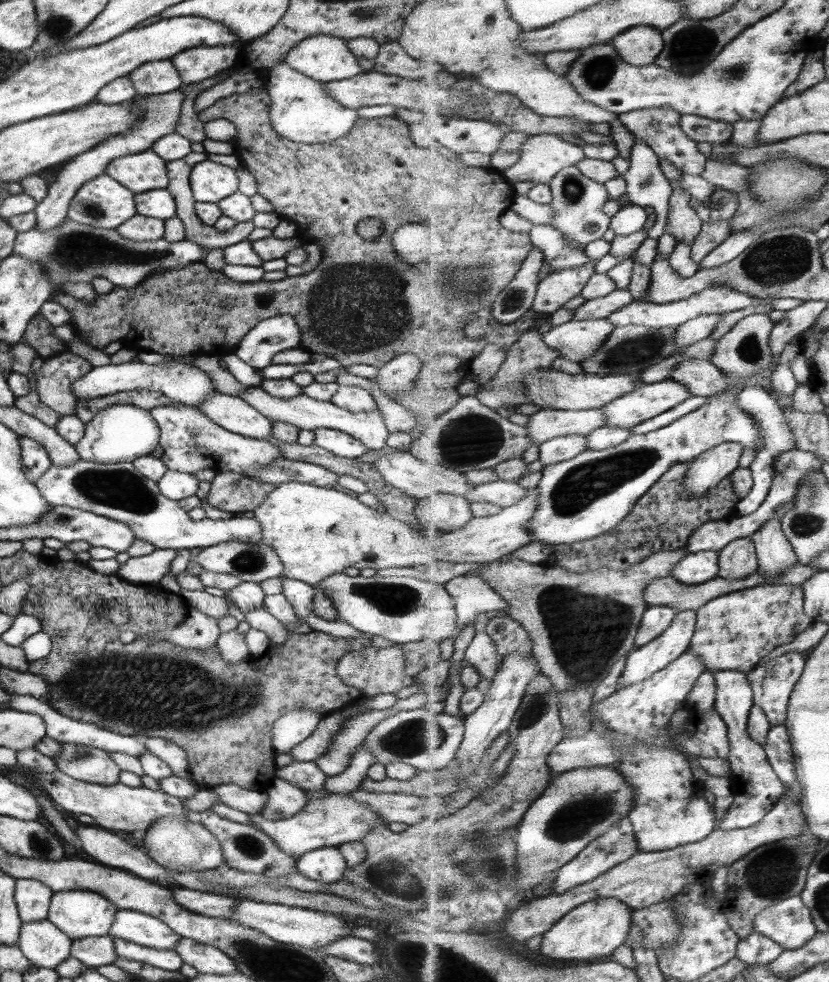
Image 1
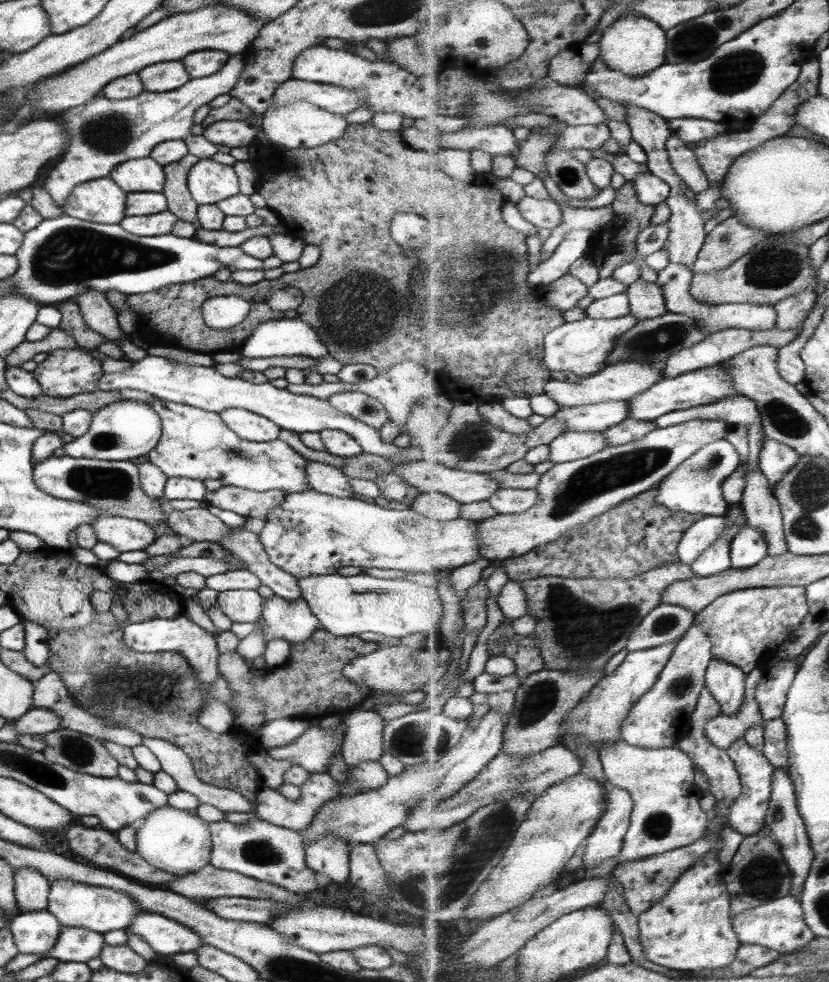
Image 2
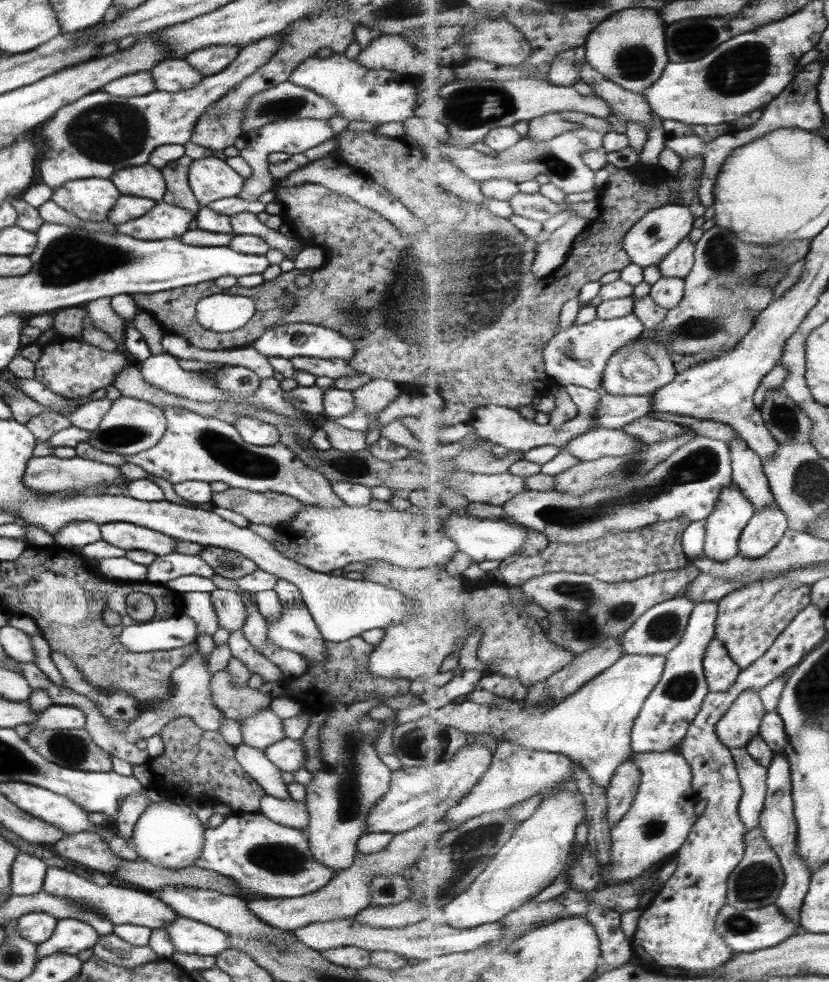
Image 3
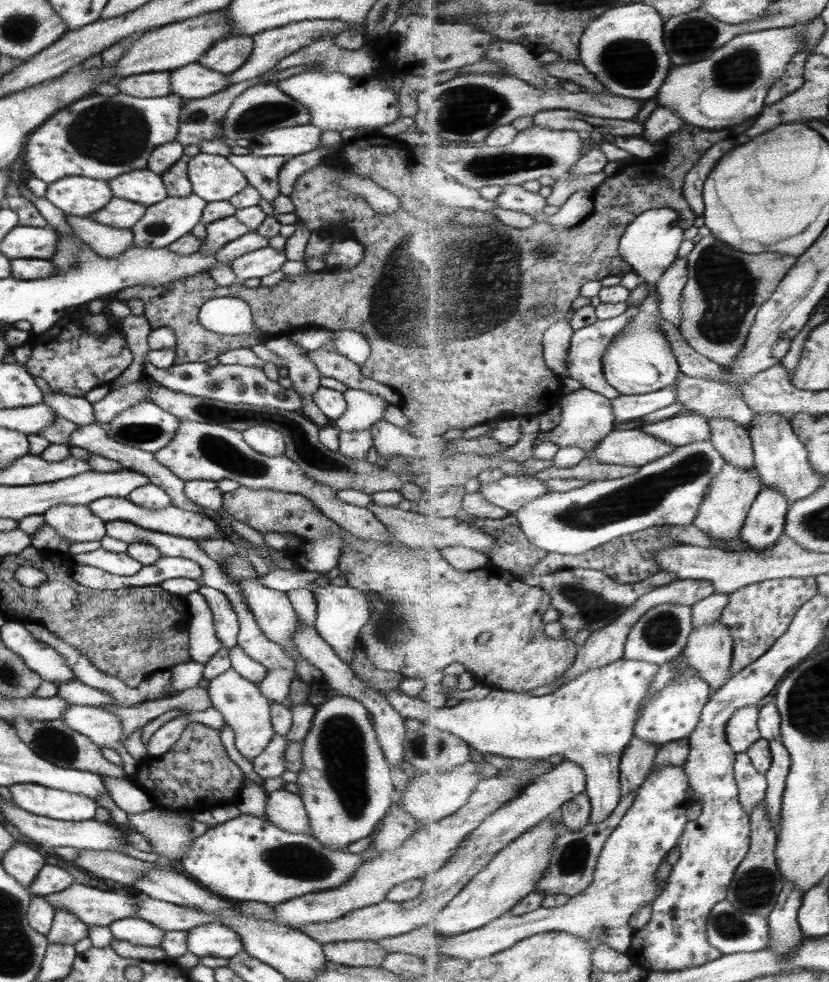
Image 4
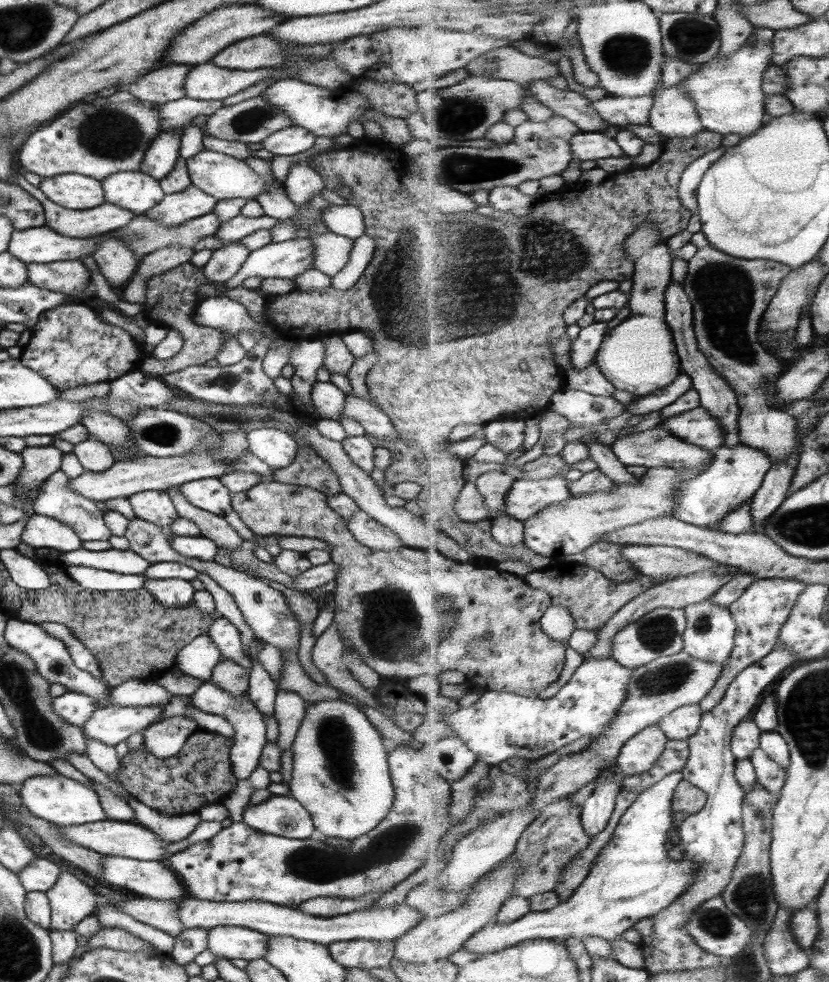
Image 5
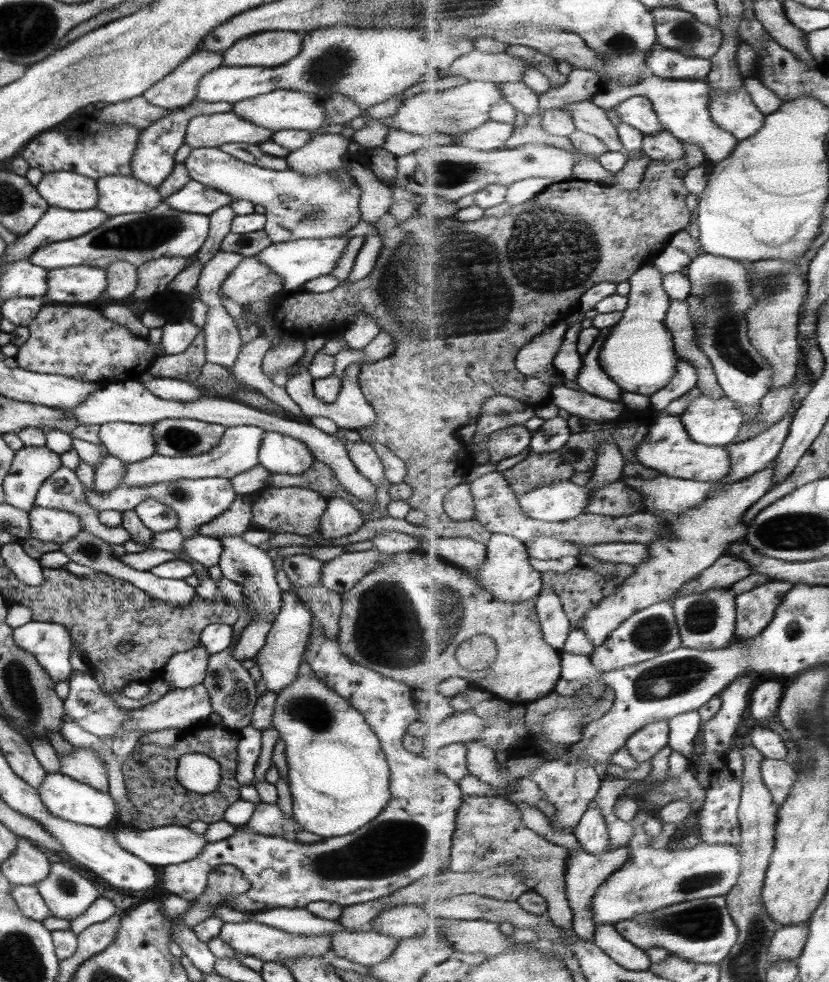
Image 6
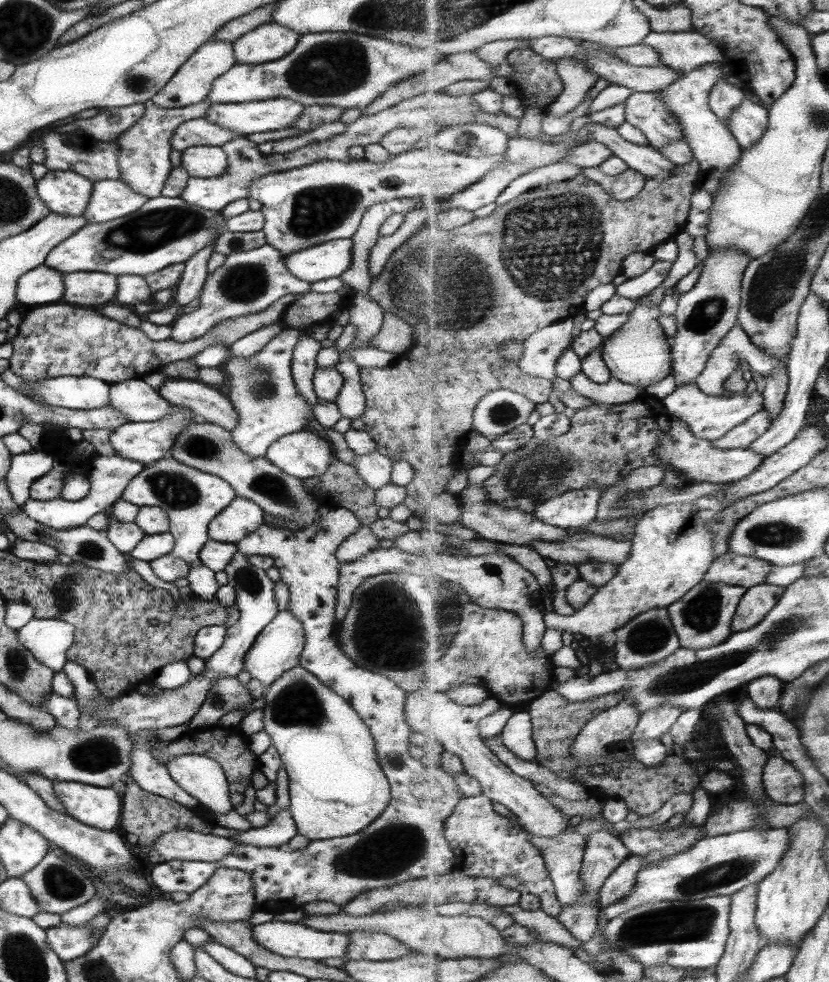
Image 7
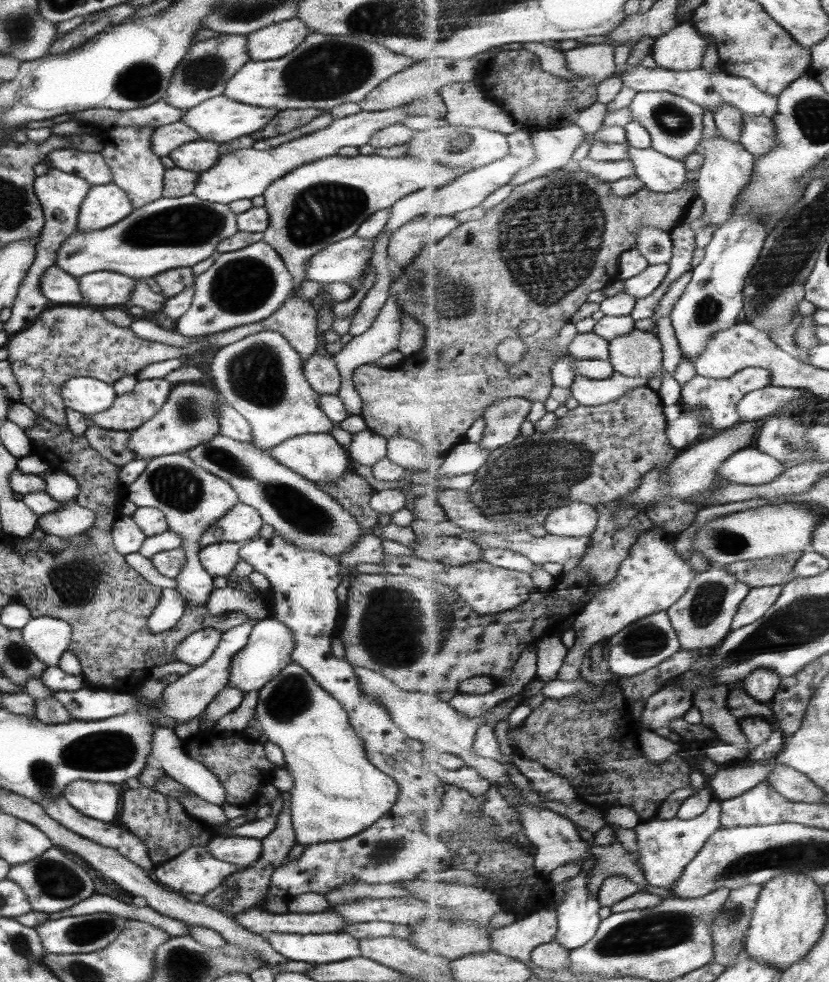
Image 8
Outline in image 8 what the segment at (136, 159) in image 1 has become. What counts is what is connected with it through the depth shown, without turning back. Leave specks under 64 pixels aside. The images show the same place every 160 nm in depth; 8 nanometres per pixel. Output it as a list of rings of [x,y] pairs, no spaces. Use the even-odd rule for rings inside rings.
[[[112,183],[90,186],[79,206],[76,231],[91,232],[119,223],[133,211],[129,197]]]

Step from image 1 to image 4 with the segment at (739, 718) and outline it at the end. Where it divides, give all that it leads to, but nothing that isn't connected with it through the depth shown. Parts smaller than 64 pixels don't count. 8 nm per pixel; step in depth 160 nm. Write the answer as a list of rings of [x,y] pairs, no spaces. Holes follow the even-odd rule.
[[[723,622],[707,624],[701,628],[694,628],[689,636],[688,647],[685,648],[685,657],[689,657],[689,663],[695,670],[709,682],[712,690],[719,690],[725,686],[733,676],[734,640],[727,625]],[[736,753],[734,769],[737,784],[740,787],[741,804],[744,804],[748,813],[751,814],[753,809],[766,797],[768,778],[757,771],[748,753]]]

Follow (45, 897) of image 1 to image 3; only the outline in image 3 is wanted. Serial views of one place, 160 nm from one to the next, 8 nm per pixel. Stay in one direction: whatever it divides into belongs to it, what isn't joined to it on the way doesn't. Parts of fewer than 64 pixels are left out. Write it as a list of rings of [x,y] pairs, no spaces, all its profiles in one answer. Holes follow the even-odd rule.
[[[19,850],[11,863],[10,894],[27,896],[38,893],[42,887],[46,867],[42,859]]]

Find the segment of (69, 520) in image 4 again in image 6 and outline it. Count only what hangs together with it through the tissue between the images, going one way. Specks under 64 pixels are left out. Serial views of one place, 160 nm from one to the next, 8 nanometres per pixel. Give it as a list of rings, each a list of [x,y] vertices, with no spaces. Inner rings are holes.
[[[59,466],[55,472],[52,472],[37,489],[34,498],[34,505],[38,507],[58,508],[59,510],[75,513],[79,516],[79,522],[82,528],[81,531],[85,531],[86,533],[105,541],[108,545],[122,544],[123,542],[130,540],[130,536],[121,525],[115,529],[109,528],[103,526],[97,520],[98,512],[93,510],[84,501],[84,487],[77,477],[75,477],[74,470],[69,470],[65,467]]]

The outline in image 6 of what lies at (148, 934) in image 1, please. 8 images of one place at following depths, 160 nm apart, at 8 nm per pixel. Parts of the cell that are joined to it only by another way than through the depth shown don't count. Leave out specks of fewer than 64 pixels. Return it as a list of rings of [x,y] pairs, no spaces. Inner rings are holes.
[[[251,920],[239,923],[223,923],[218,937],[225,944],[228,944],[238,957],[252,956],[263,962],[274,962],[274,960],[297,958],[298,956],[326,957],[326,952],[330,952],[331,948],[331,937],[328,934],[294,935]]]

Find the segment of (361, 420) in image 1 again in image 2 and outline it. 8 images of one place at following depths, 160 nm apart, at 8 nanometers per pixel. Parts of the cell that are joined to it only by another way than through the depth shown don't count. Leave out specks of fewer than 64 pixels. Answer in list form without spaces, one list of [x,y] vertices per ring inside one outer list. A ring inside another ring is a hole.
[[[145,355],[141,360],[134,361],[131,368],[121,372],[104,374],[96,380],[97,389],[104,391],[130,388],[146,392],[149,396],[177,404],[186,404],[193,408],[200,408],[207,412],[219,413],[228,408],[240,408],[265,417],[279,429],[301,434],[303,432],[319,433],[321,430],[337,430],[351,436],[361,447],[363,453],[389,458],[398,456],[400,462],[422,460],[421,446],[412,446],[411,450],[399,448],[393,444],[385,444],[379,437],[379,432],[373,427],[366,426],[355,418],[341,414],[326,400],[319,400],[313,396],[293,394],[285,389],[278,389],[269,380],[261,384],[249,384],[238,376],[227,378],[217,373],[212,366],[195,366],[178,363],[160,356]]]

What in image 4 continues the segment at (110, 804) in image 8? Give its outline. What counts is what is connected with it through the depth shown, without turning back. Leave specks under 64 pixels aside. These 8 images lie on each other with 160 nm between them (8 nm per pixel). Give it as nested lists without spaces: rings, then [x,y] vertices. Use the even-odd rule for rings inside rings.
[[[12,784],[8,787],[17,807],[29,814],[76,823],[94,818],[96,802],[85,795],[36,784]]]

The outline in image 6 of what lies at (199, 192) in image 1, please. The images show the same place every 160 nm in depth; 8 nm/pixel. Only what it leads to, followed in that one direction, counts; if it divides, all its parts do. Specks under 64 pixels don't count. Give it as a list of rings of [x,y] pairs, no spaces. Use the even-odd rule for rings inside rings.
[[[217,147],[192,149],[182,164],[190,180],[223,192],[232,199],[247,200],[265,209],[262,230],[273,244],[305,238],[341,237],[360,220],[358,207],[361,190],[353,182],[353,175],[341,170],[317,176],[301,176],[289,169],[271,171],[241,163]]]

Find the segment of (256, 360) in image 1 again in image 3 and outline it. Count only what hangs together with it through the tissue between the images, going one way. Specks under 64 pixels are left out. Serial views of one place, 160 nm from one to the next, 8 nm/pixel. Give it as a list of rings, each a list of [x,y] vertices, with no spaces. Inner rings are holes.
[[[303,322],[279,323],[273,328],[268,328],[251,345],[255,350],[263,353],[263,356],[266,356],[267,363],[274,371],[281,373],[283,378],[292,378],[294,375],[295,370],[290,362],[290,358],[293,357],[338,358],[347,361],[354,356],[353,344],[341,336],[340,332]]]

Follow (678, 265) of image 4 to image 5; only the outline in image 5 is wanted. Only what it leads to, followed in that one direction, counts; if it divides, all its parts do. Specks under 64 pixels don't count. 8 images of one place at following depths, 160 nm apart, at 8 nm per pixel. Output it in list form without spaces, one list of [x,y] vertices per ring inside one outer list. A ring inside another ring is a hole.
[[[672,283],[665,294],[665,299],[666,320],[674,334],[682,370],[692,377],[693,389],[700,394],[701,407],[706,408],[714,417],[717,417],[717,420],[720,420],[721,426],[725,430],[725,446],[735,448],[743,445],[743,440],[741,440],[740,400],[737,398],[736,391],[712,367],[712,364],[708,361],[708,356],[701,352],[696,337],[696,328],[694,327],[694,304],[687,295],[685,286],[681,283]]]

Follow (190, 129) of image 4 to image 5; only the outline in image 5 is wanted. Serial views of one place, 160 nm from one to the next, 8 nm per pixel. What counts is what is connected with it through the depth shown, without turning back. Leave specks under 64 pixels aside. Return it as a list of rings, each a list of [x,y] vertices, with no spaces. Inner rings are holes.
[[[187,97],[172,100],[156,106],[158,112],[159,130],[168,131],[171,129],[185,128],[192,118],[203,114],[209,116],[222,106],[221,100],[193,100]]]

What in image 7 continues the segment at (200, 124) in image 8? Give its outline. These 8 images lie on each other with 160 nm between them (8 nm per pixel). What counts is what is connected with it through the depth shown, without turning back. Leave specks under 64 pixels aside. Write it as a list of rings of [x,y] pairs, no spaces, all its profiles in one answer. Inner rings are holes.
[[[288,98],[255,100],[237,104],[209,102],[203,117],[205,120],[221,128],[228,128],[236,136],[244,137],[246,134],[269,132],[287,127],[288,124],[291,124],[300,115],[303,107],[302,104],[299,104],[295,100],[289,100]]]

